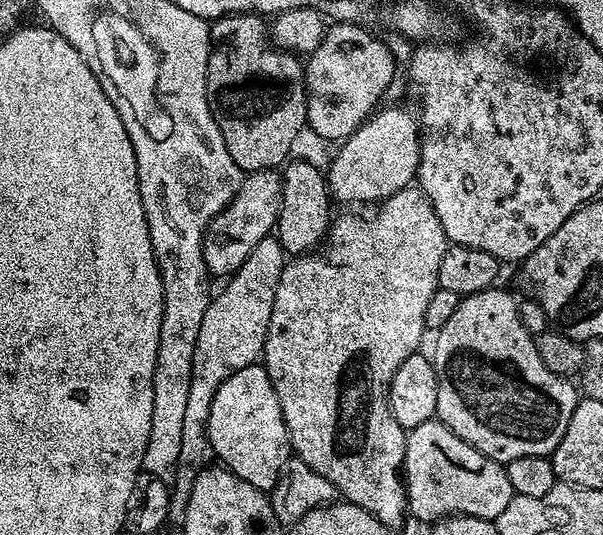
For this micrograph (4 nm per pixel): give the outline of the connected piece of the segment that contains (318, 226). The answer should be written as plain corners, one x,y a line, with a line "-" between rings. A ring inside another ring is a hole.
290,159
280,169
281,174
281,205
277,215
275,237
284,251
289,254
312,252
329,235
329,204
331,193
327,176
309,160

